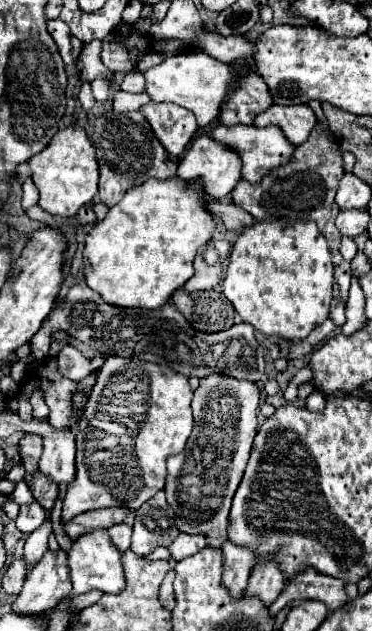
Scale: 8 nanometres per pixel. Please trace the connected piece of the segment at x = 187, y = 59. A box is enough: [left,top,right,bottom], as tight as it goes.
[145,51,241,127]

